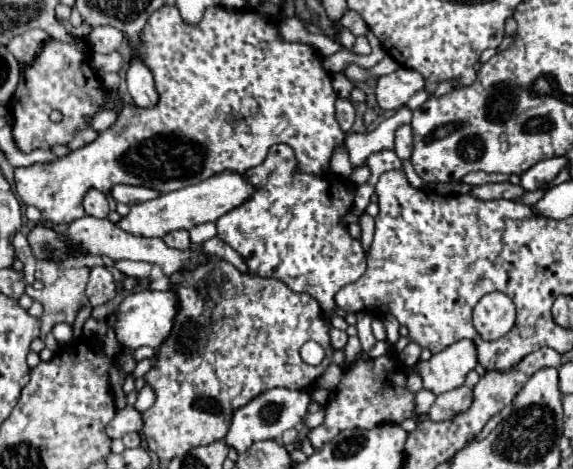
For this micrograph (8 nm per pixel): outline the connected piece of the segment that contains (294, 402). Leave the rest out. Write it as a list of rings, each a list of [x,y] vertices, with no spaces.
[[[284,387],[264,391],[262,395],[258,395],[256,399],[252,399],[248,405],[240,407],[234,413],[230,431],[226,435],[228,447],[234,447],[238,453],[244,453],[256,441],[282,439],[282,433],[286,429],[302,423],[306,411],[308,411],[308,401],[310,401],[310,395],[306,391],[292,391],[292,389],[284,389]]]

